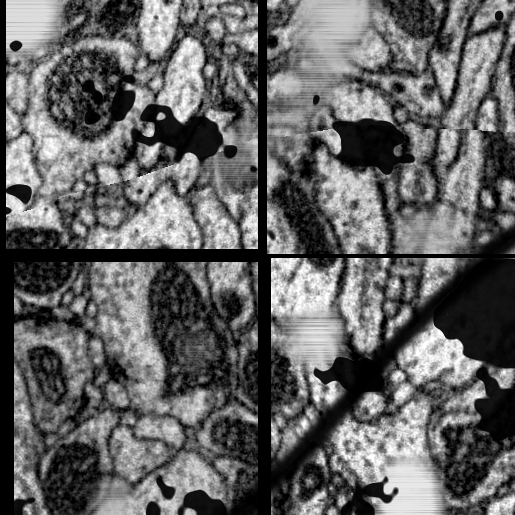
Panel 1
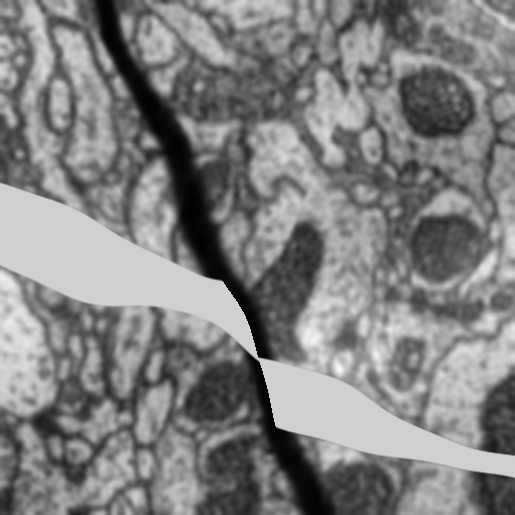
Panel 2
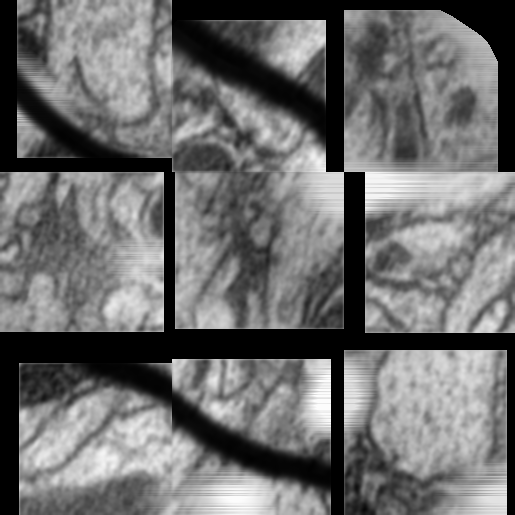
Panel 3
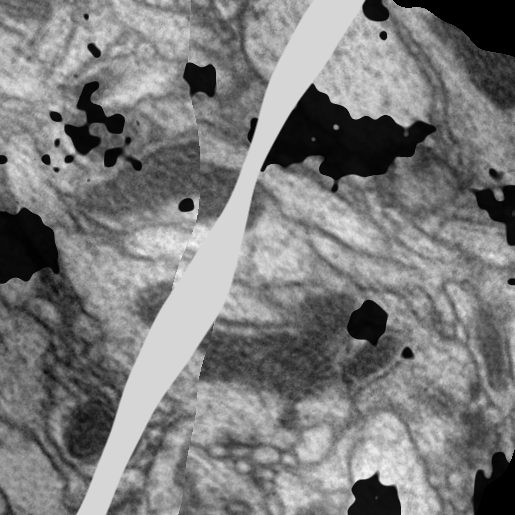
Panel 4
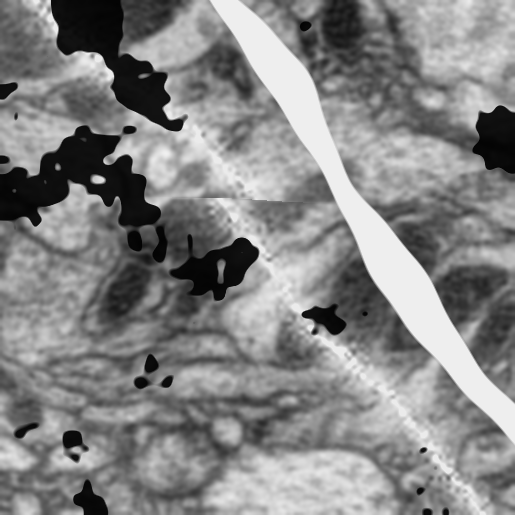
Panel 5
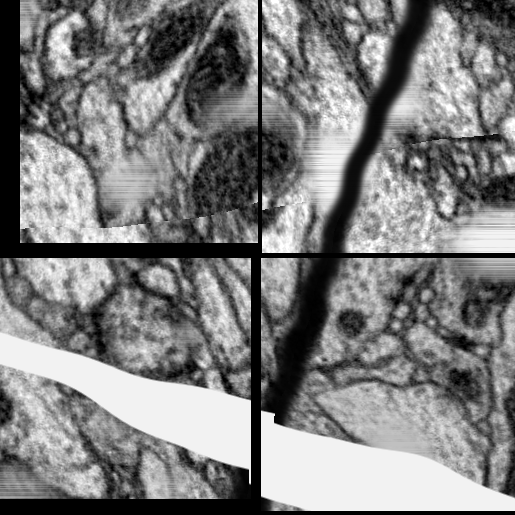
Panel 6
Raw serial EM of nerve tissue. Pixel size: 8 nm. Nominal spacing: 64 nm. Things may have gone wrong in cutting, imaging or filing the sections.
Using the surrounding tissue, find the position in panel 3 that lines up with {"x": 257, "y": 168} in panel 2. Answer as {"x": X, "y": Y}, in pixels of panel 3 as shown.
{"x": 293, "y": 315}

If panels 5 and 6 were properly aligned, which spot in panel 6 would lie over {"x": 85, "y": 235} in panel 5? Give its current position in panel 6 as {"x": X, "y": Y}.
{"x": 323, "y": 388}

